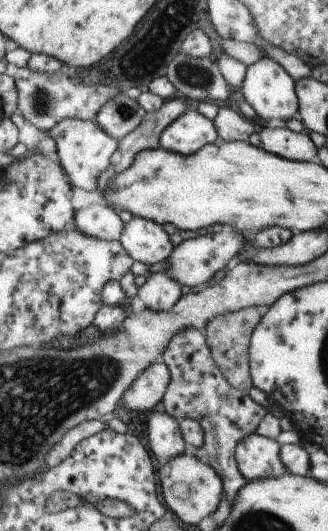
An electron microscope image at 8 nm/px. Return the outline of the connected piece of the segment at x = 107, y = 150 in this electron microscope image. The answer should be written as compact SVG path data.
M65 119L46 132L55 140L58 160L69 175L71 182L89 192L98 188L99 176L110 167L111 157L117 150L118 142L110 137L98 122L81 119Z

